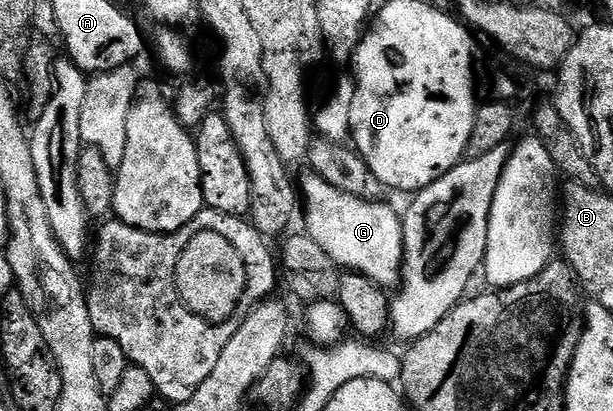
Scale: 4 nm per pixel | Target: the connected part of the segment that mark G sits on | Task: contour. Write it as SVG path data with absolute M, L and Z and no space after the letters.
M312 171L307 172L302 185L300 181L300 201L303 206L306 204L305 232L328 251L339 270L359 273L386 291L399 284L402 267L402 217L399 210L397 213L382 199L365 201L356 195L348 195Z

